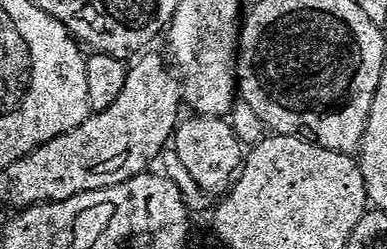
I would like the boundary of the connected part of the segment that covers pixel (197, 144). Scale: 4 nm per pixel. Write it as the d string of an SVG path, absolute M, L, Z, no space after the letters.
M206 115L187 116L184 116L175 127L173 134L174 160L181 162L185 166L185 171L189 171L189 175L193 175L197 187L201 187L203 193L222 195L230 189L233 178L242 166L245 156L244 146L235 136L235 130L232 129L230 120Z

